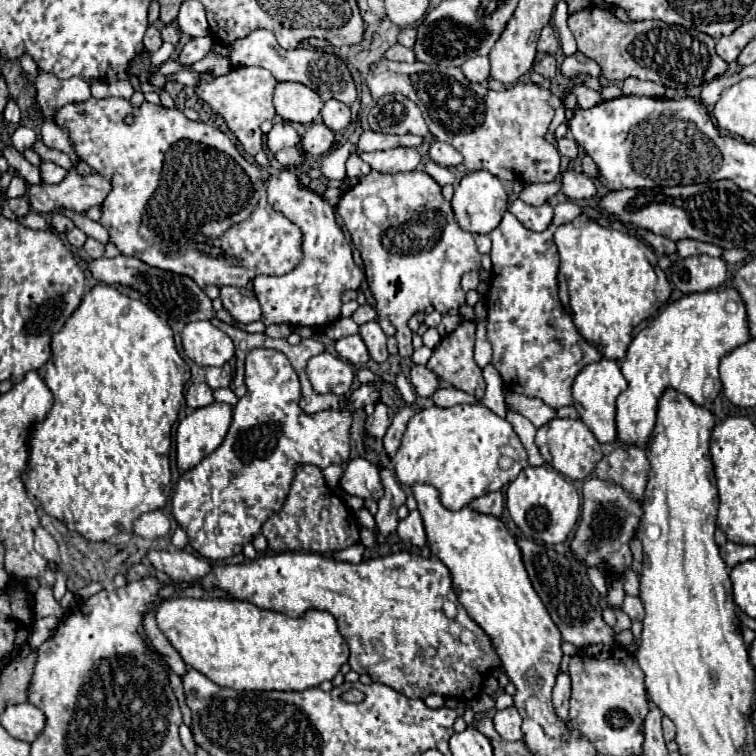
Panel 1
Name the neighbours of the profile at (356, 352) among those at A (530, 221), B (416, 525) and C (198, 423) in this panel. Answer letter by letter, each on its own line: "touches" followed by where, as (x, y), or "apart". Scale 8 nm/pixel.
A: apart
B: apart
C: apart

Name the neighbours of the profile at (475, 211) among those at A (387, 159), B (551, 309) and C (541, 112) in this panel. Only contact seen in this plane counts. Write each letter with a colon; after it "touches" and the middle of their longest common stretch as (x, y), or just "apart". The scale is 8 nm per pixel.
A: apart
B: touches (499, 223)
C: touches (488, 171)

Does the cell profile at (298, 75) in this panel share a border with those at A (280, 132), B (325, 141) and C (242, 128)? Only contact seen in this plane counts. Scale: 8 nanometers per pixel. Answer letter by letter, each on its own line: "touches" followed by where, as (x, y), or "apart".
A: apart
B: apart
C: touches (260, 67)

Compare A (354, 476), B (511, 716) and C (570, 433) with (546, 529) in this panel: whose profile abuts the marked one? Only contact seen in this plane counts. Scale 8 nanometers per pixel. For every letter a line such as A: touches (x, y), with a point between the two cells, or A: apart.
A: apart
B: apart
C: touches (560, 473)

